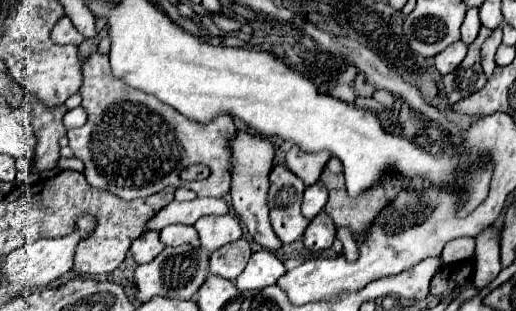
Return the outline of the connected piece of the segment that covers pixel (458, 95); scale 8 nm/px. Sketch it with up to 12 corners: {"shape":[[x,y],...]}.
{"shape":[[481,28],[459,68],[443,76],[451,106],[485,86],[479,48],[489,34]]}

